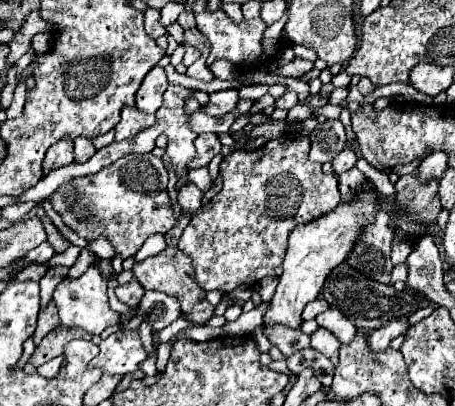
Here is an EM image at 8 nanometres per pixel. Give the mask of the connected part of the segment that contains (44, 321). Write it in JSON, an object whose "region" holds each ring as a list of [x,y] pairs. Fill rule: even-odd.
{"region":[[[52,301],[48,303],[46,309],[40,311],[40,317],[38,317],[38,325],[36,325],[36,331],[34,331],[34,343],[38,345],[38,341],[50,333],[52,329],[56,329],[60,323],[58,323],[58,317],[56,317],[56,307],[52,305]]]}

